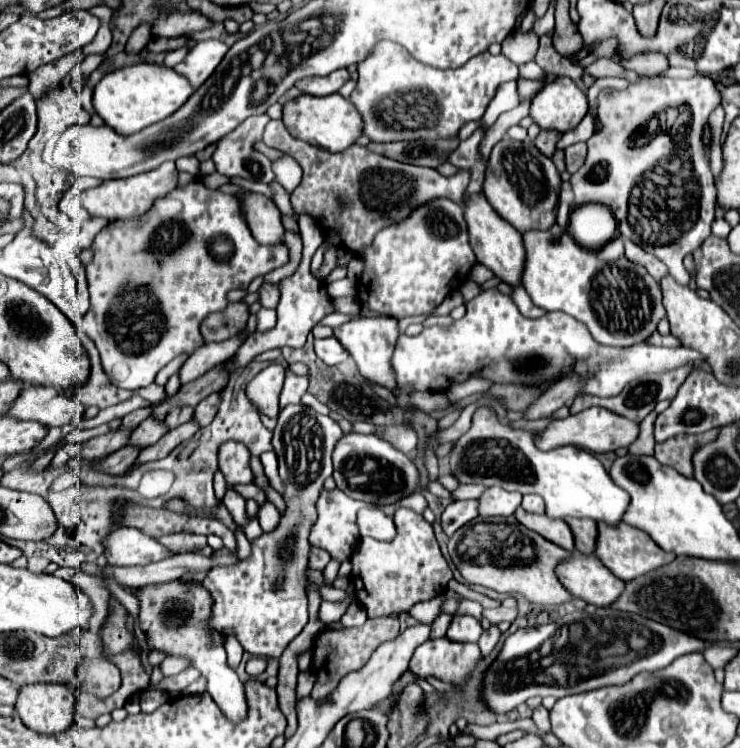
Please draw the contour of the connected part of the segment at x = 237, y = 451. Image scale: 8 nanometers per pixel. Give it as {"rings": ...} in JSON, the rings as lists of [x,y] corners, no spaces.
{"rings":[[[224,442],[218,450],[220,472],[228,484],[248,484],[252,482],[252,470],[248,466],[250,450],[242,442]]]}

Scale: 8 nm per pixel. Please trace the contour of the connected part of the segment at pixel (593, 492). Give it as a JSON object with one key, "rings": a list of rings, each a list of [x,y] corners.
{"rings":[[[480,406],[474,412],[472,428],[458,438],[454,452],[450,454],[450,470],[460,484],[502,486],[510,492],[538,494],[544,498],[546,516],[550,518],[592,518],[618,526],[630,504],[630,496],[614,484],[602,462],[590,452],[574,446],[542,452],[536,448],[532,432],[510,428],[486,406]]]}

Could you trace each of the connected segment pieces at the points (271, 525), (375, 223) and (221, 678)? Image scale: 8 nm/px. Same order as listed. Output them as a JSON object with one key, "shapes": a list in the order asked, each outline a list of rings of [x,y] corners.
{"shapes":[[[[266,500],[266,502],[260,506],[260,510],[258,510],[258,522],[260,522],[262,530],[264,530],[264,532],[274,530],[274,528],[278,526],[278,518],[280,518],[278,508]]],[[[270,120],[264,130],[264,144],[292,156],[304,170],[304,178],[292,192],[294,212],[312,216],[324,230],[334,232],[352,254],[362,254],[374,240],[374,234],[386,226],[404,222],[418,206],[436,198],[460,202],[468,186],[470,174],[460,170],[456,176],[444,178],[434,168],[420,168],[374,154],[364,146],[350,146],[344,152],[332,154],[308,142],[290,136],[282,120]]],[[[178,580],[162,582],[158,586],[142,586],[132,592],[140,602],[138,622],[140,630],[146,634],[146,644],[150,650],[164,652],[166,656],[184,656],[192,662],[206,678],[206,692],[214,698],[218,708],[228,716],[230,722],[242,722],[246,718],[246,694],[244,684],[238,680],[236,672],[226,664],[224,646],[214,646],[214,628],[210,626],[210,592],[200,584],[200,580]]]]}

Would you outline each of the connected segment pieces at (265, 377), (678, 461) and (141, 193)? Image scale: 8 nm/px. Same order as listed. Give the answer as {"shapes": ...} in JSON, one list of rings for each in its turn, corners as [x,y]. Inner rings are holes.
{"shapes":[[[[270,364],[246,386],[246,394],[258,406],[258,412],[270,418],[278,418],[278,396],[284,376],[286,368],[282,364]]],[[[712,428],[704,434],[678,434],[676,438],[670,438],[662,444],[656,444],[656,460],[660,464],[672,466],[678,472],[686,477],[692,477],[694,468],[692,464],[692,455],[698,448],[707,444],[710,440],[716,438],[716,434],[720,434],[722,428]]],[[[164,162],[160,168],[150,170],[146,174],[102,182],[96,188],[84,190],[80,194],[80,200],[82,200],[82,206],[88,210],[90,216],[102,216],[106,220],[126,220],[126,218],[146,214],[152,208],[156,198],[166,196],[176,186],[176,182],[178,182],[176,176],[178,176],[178,170],[176,170],[174,162]]]]}

